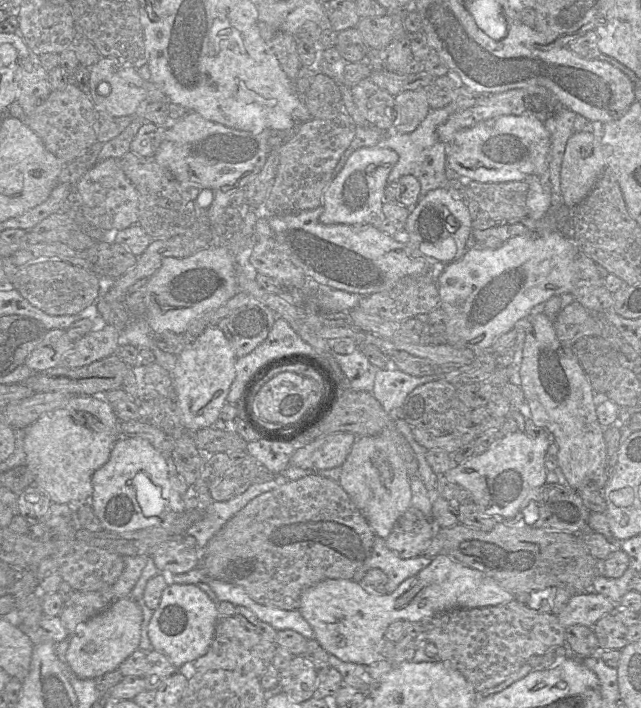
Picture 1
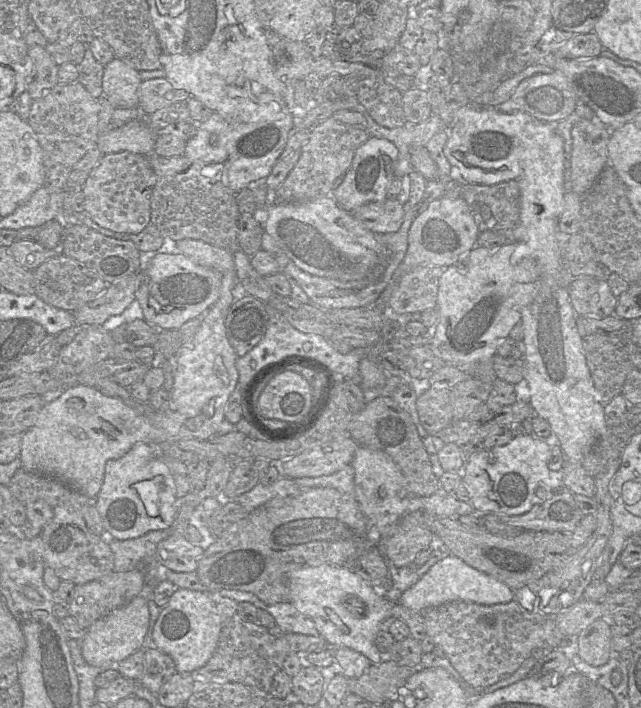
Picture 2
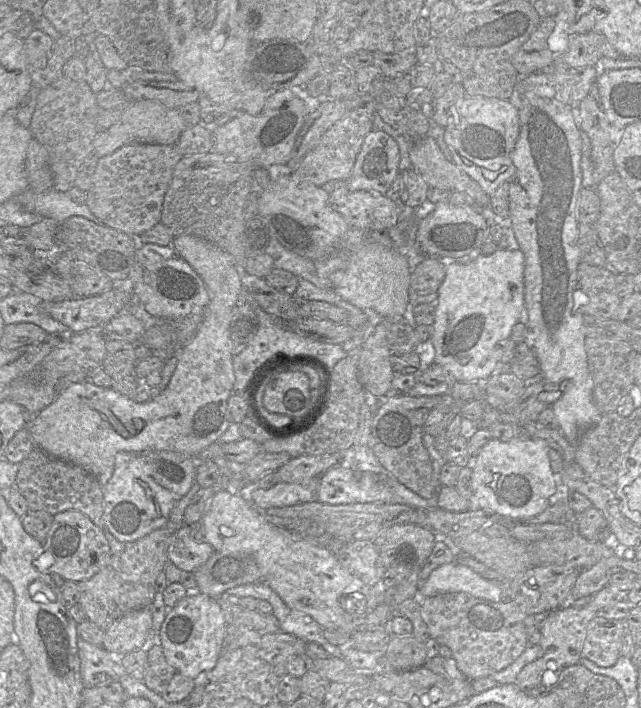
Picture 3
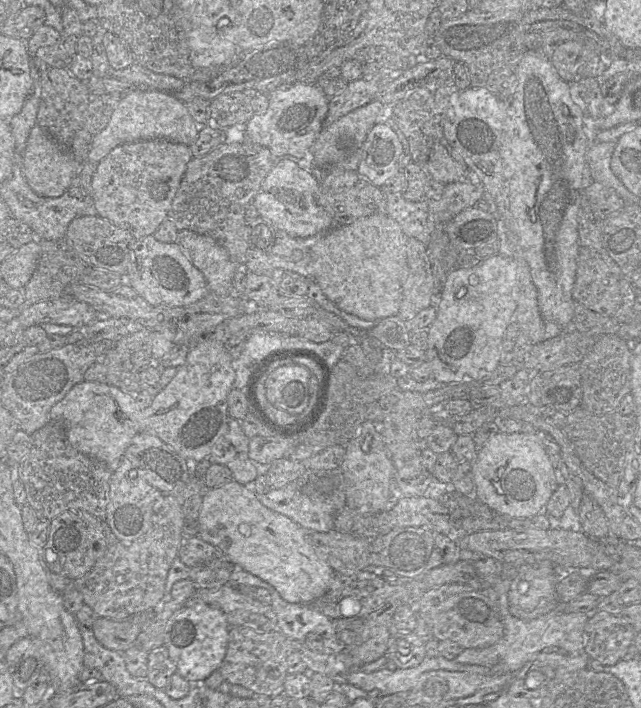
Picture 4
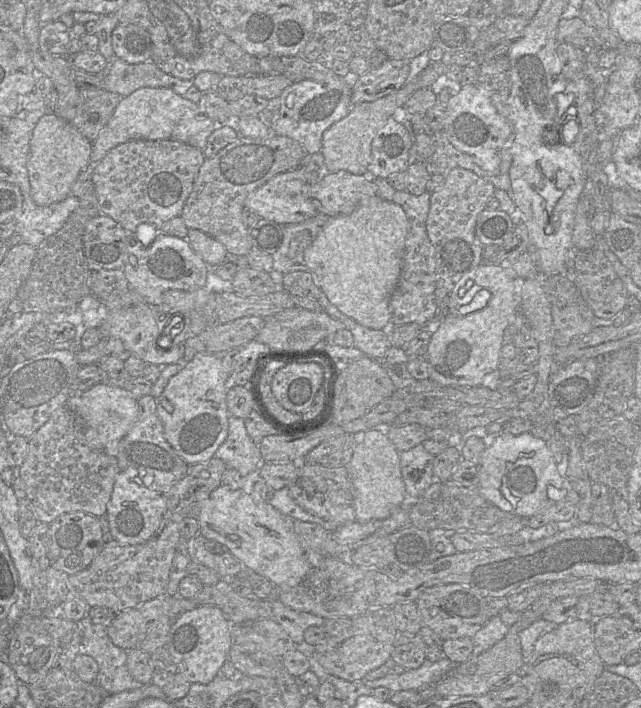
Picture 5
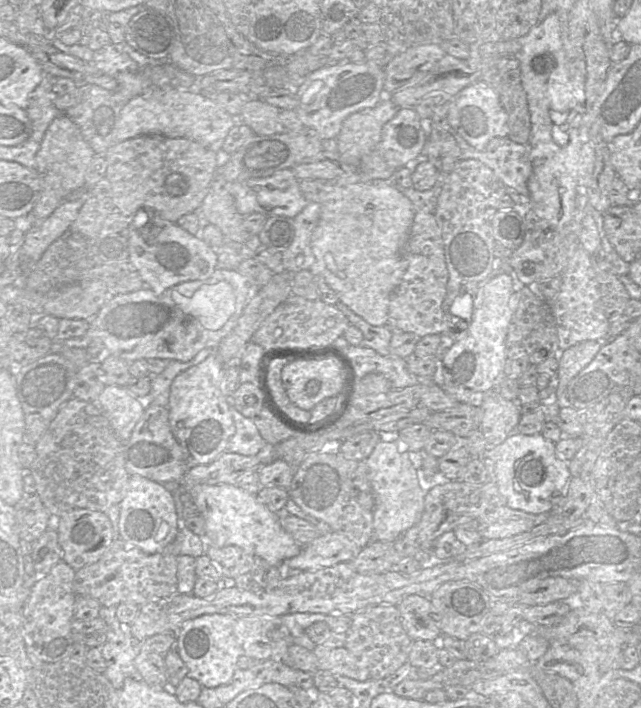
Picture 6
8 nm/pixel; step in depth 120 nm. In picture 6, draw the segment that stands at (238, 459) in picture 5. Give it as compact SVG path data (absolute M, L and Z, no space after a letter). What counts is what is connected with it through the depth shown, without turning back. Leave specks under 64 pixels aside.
M232 396L227 397L227 404L233 418L235 433L229 439L226 451L245 456L257 455L266 446L266 441L261 437L253 419L243 416L236 410Z

